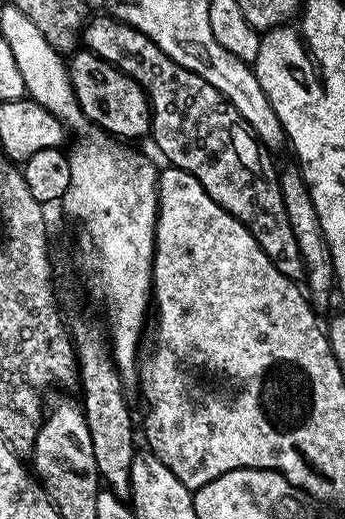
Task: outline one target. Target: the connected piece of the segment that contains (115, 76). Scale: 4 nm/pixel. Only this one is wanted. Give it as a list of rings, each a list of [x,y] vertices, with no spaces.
[[[86,49],[76,50],[70,56],[69,70],[73,93],[88,123],[94,123],[100,131],[123,141],[135,141],[131,139],[139,139],[150,132],[151,101],[138,81]]]

